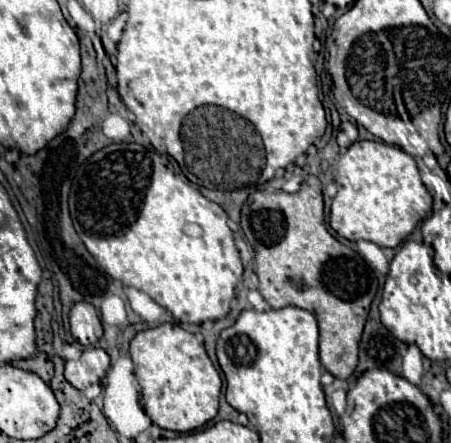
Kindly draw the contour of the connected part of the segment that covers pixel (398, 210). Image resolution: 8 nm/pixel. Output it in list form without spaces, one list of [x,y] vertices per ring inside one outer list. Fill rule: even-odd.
[[[358,140],[354,142],[338,162],[338,176],[336,176],[338,194],[332,200],[330,208],[330,226],[346,240],[358,242],[368,240],[382,248],[396,248],[406,236],[412,234],[416,224],[429,216],[432,210],[432,196],[424,188],[420,180],[418,166],[410,154],[400,150],[398,146],[390,146],[384,142],[372,140]]]

